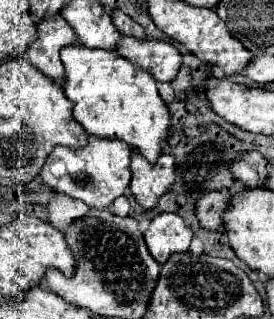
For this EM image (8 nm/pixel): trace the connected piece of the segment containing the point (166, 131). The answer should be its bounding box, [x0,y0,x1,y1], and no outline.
[60,45,170,163]

